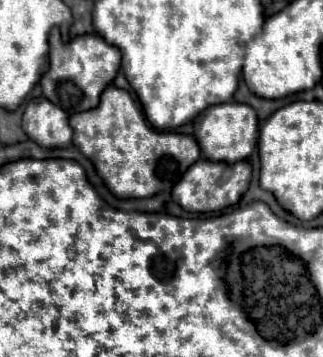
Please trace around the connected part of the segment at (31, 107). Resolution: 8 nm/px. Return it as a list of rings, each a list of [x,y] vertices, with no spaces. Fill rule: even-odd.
[[[46,97],[32,99],[26,105],[26,111],[22,115],[22,129],[32,141],[46,149],[62,149],[72,141],[68,115],[54,103],[46,101]]]

